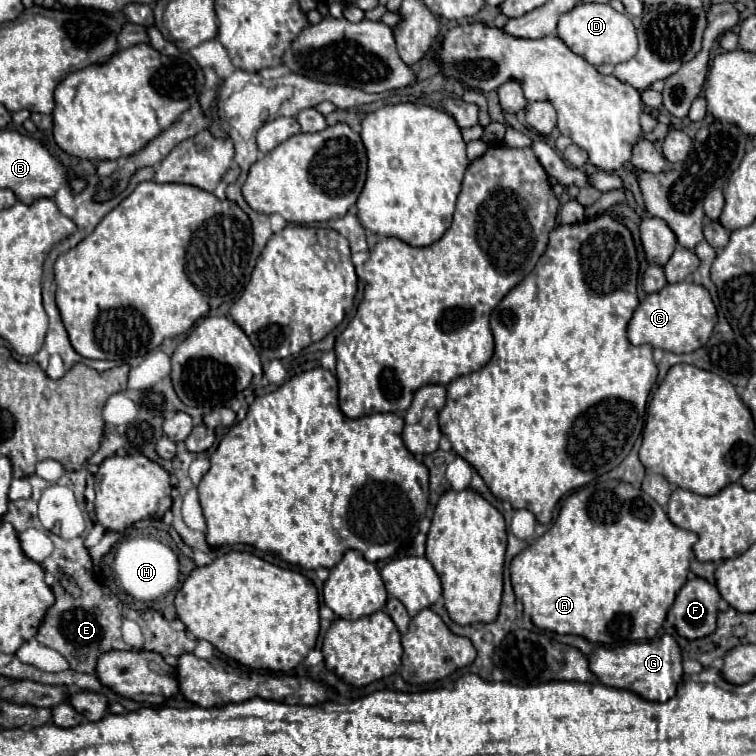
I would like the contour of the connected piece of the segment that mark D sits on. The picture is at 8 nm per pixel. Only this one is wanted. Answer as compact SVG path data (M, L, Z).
M579 3L571 11L563 13L559 19L559 37L561 41L577 55L581 55L591 65L603 63L623 63L637 53L637 35L631 19L623 13L617 13L611 5L601 3Z

